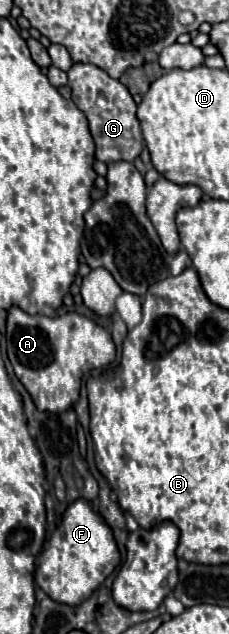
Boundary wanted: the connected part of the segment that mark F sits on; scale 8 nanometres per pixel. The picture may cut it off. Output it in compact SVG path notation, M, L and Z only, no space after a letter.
M79 498L63 512L61 524L55 528L45 548L37 556L35 580L39 588L55 602L77 606L97 590L97 586L119 566L119 562L121 552L111 526L101 514L93 512L85 498Z

